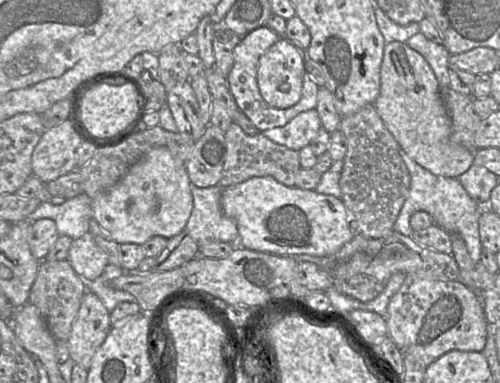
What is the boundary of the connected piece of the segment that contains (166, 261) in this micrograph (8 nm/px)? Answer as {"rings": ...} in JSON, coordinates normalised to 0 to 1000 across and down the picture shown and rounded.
{"rings":[[[370,603],[336,624],[330,650],[310,674],[308,705],[350,702],[398,666],[400,642]]]}

